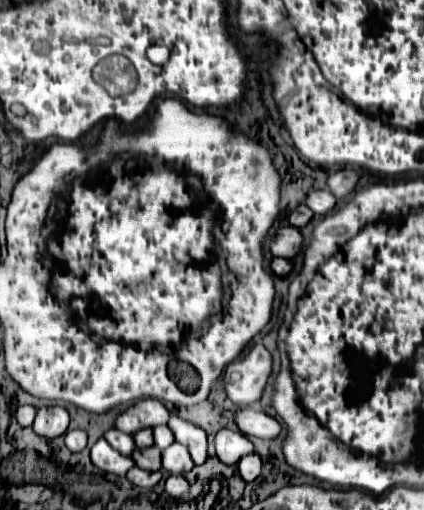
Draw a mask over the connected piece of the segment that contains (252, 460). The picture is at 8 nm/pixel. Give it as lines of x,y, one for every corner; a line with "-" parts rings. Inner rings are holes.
246,454
240,458
238,462
238,470
240,470
240,476
244,478
244,482
252,482
258,478
260,474
260,468
262,468
262,460
258,454

